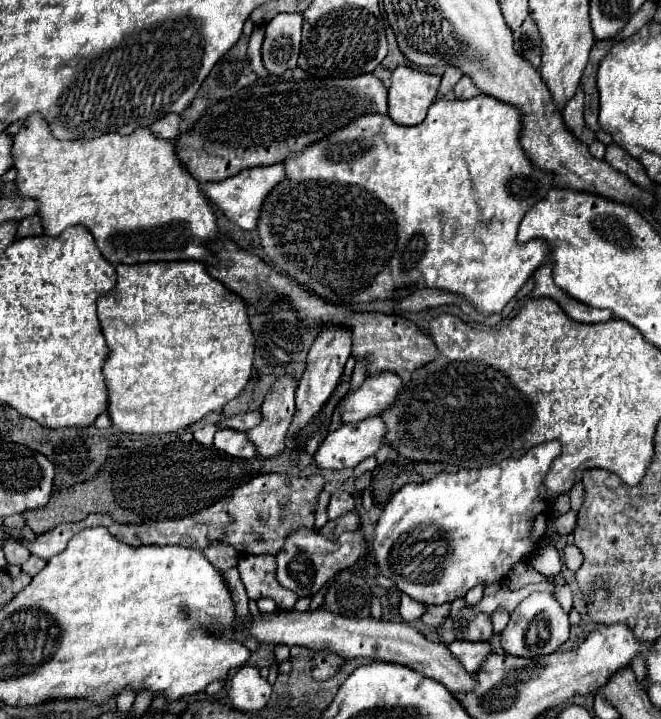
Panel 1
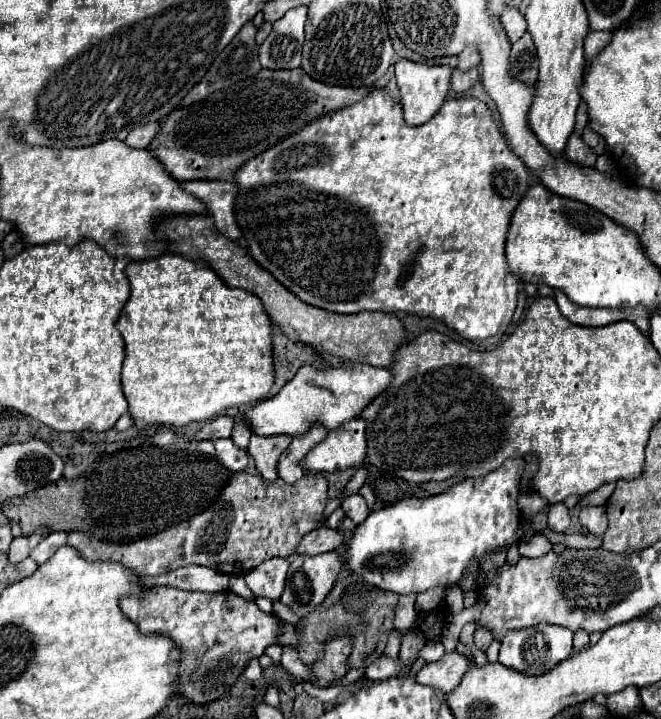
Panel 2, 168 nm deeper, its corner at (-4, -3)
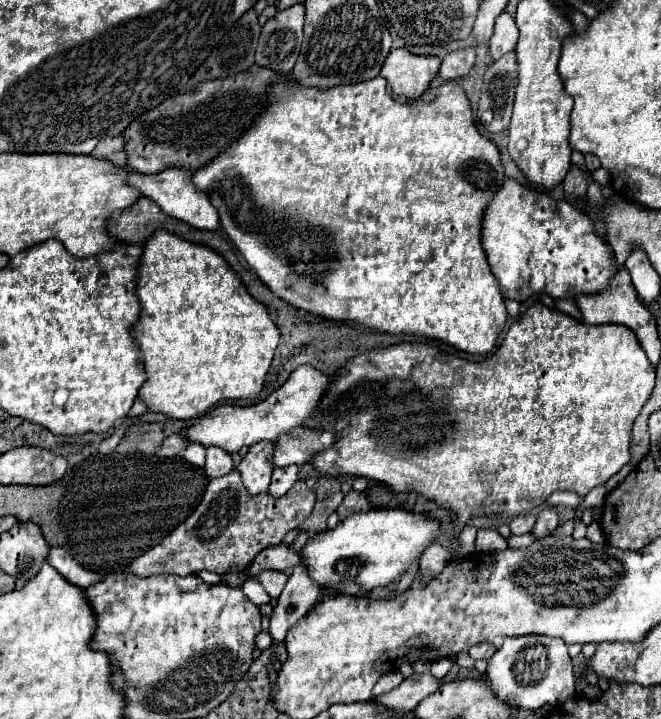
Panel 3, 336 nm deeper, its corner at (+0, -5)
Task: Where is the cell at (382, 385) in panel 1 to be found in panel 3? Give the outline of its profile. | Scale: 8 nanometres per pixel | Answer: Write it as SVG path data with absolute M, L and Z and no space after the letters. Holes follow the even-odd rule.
M303 364L295 368L289 380L263 402L251 406L229 406L229 404L217 406L215 410L199 418L195 426L187 428L185 436L191 442L199 442L203 446L219 446L229 454L235 454L241 446L251 446L261 440L277 442L283 434L289 434L293 428L303 426L313 416L333 380L335 376L321 372L311 364Z

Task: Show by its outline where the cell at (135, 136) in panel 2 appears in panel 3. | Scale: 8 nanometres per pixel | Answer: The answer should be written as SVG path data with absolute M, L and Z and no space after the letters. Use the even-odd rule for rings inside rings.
M123 136L101 138L101 142L97 144L97 150L93 150L93 156L107 158L107 160L115 162L117 166L123 166L123 164L127 162L127 154L125 154L125 138L123 138Z

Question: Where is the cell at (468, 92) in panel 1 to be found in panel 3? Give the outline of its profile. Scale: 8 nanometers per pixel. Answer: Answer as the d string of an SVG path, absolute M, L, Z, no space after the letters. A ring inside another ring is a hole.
M463 48L463 50L451 52L443 60L439 76L443 80L449 80L449 82L465 78L469 74L469 70L473 68L473 62L475 62L475 50L473 48Z

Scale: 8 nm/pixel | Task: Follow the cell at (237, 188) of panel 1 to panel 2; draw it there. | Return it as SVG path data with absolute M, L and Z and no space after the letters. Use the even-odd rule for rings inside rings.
M189 180L181 182L181 188L207 206L217 230L223 236L229 236L231 240L241 238L241 230L237 228L233 218L233 196L237 194L237 186L233 182L229 184L227 180Z

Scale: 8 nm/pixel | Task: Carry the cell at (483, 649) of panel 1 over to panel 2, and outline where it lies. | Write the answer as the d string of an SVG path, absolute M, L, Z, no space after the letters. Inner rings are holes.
M459 652L453 654L445 654L441 660L425 664L417 674L415 680L423 686L431 686L437 690L443 690L445 694L449 694L453 688L457 688L457 684L461 682L463 674L471 668L471 660L465 658Z

